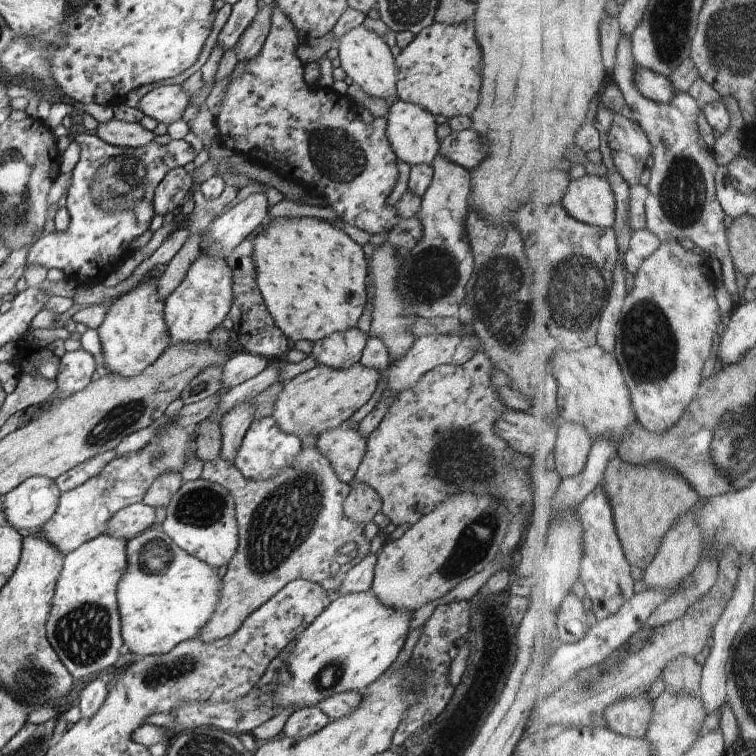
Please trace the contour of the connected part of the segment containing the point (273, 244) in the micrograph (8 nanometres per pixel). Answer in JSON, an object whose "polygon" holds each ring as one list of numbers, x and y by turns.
{"polygon":[[284,216,265,222,263,231,255,236,252,250,255,280,264,305,284,336,294,342,310,340,315,343,334,332,356,327,368,302,368,261,363,246,344,230,318,218]]}

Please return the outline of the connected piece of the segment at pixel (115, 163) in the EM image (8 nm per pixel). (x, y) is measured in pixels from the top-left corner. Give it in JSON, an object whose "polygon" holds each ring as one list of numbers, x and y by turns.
{"polygon":[[86,132,75,135,72,139,80,146,80,158,72,173,72,184,63,201,70,215,70,224,66,232,54,230,38,239,28,253,28,264,38,264,47,269,58,268,65,280,74,280,79,287,96,287,102,284,109,274,116,272,117,267,124,261,130,242,139,238,150,228,152,218,156,215,152,198,157,184,164,178,165,173,186,166,196,156,188,143,171,140,167,145,149,142,138,148,112,146,104,142,97,134]]}

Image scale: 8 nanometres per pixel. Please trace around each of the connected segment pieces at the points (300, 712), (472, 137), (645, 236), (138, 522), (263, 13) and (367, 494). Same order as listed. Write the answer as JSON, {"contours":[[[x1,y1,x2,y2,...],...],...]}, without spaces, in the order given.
{"contours":[[[318,705,298,709,286,721,280,736,292,738,306,738,322,730,330,718,318,708]],[[474,130,451,131,450,136,441,140,439,152,452,164,468,171,475,171,484,156,484,148]],[[642,229,637,230,628,254,626,255,626,264,629,270,636,275,640,272,643,264,653,255,660,250,664,241,654,230]],[[134,503,128,508,121,508,112,516,106,526,106,533,128,541,147,528,155,525,156,508,144,503]],[[273,2,267,6,260,7,250,26,246,28,238,42,236,42,233,51,236,54,236,58,238,58,237,64,252,60,252,58,256,58,260,54,270,30,272,10,274,10]],[[354,484,350,486,348,496,344,499,344,516,358,524,368,524,376,514,381,512,380,495,368,484]]]}

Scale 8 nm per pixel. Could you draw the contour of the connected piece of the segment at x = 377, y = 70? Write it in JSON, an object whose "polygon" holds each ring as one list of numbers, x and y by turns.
{"polygon":[[364,25,352,28,346,32,335,46,339,52,341,67,358,84,368,96,384,98,386,101,398,100,396,92,397,66,395,58,390,53,390,47,373,30,366,29]]}

